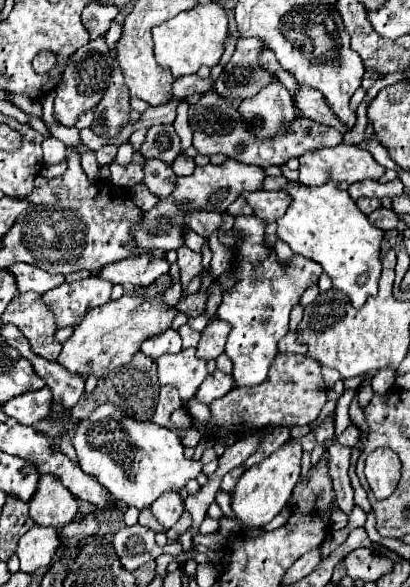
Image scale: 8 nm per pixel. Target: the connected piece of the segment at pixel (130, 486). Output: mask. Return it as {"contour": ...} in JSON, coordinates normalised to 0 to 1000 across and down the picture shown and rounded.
{"contour":[[[246,688],[202,716],[178,743],[198,801],[246,821],[290,859],[363,865],[393,842],[437,838],[461,818],[490,807],[490,787],[456,784],[437,743],[378,719],[324,719],[300,698]]]}

